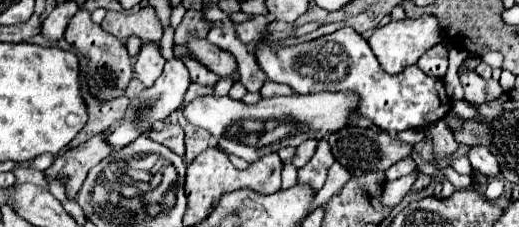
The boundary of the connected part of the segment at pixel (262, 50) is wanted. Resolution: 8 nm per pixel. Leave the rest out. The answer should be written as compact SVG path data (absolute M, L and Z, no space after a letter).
M343 27L331 35L319 37L295 47L273 47L257 43L257 63L275 83L285 83L299 95L319 91L353 91L359 95L357 111L371 119L383 131L395 135L403 129L421 129L451 111L451 99L439 77L429 77L417 65L409 65L403 73L389 75L373 57L369 43L351 27Z

